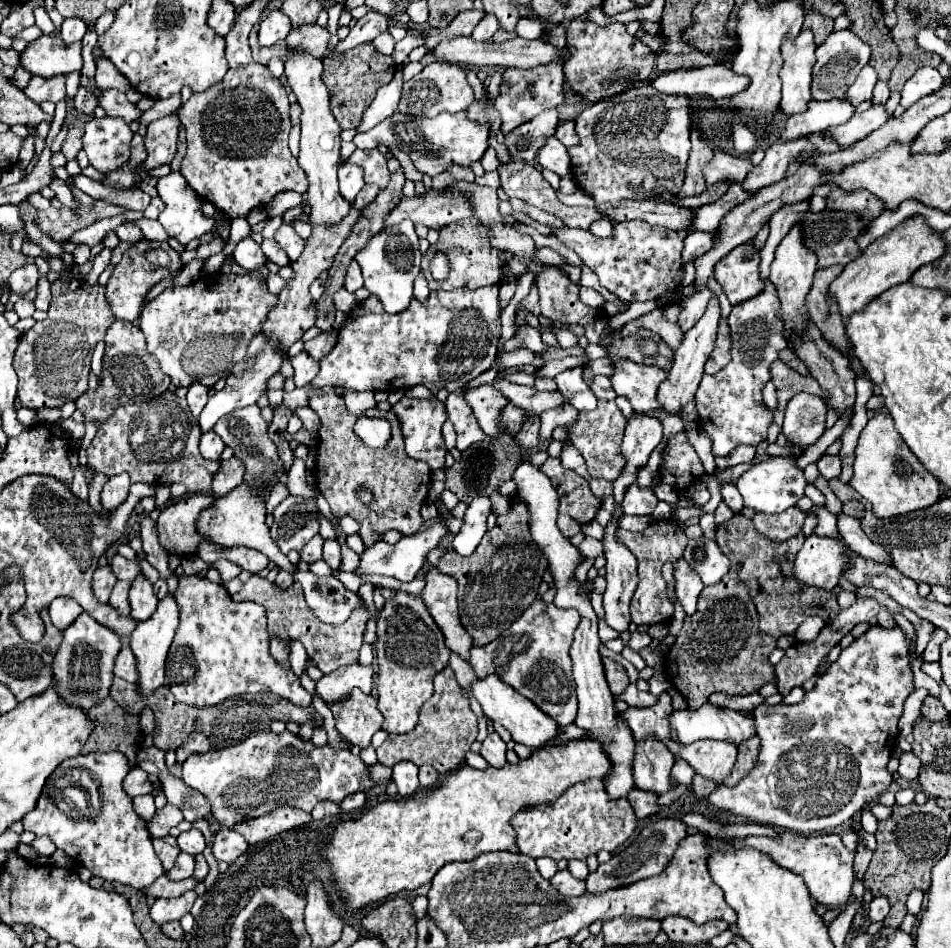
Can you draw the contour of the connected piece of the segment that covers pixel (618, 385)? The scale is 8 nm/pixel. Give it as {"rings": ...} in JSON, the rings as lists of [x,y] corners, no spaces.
{"rings":[[[614,359],[612,385],[618,395],[630,399],[632,407],[638,411],[658,411],[662,409],[658,401],[658,387],[666,379],[666,373],[658,367],[638,365],[630,359]]]}

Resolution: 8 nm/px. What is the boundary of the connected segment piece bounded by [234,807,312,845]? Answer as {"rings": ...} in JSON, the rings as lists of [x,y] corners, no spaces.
{"rings":[[[282,807],[266,817],[258,817],[254,821],[246,821],[242,825],[236,825],[234,831],[238,831],[250,845],[256,845],[256,843],[268,841],[268,837],[296,829],[296,827],[306,825],[310,821],[312,821],[312,815],[306,811],[294,809],[294,807]]]}

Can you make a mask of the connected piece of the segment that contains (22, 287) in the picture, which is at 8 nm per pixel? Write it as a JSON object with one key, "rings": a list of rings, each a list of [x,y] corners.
{"rings":[[[26,263],[24,267],[18,267],[16,271],[12,271],[12,275],[8,277],[8,287],[12,293],[28,293],[30,289],[36,287],[38,281],[38,269],[34,263]]]}

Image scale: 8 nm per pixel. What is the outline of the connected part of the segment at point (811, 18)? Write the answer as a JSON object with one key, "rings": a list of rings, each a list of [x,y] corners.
{"rings":[[[810,9],[810,11],[806,13],[806,19],[804,19],[804,29],[812,29],[814,41],[816,41],[816,45],[820,45],[820,43],[832,33],[832,29],[834,29],[834,19],[824,17],[824,15],[816,13],[814,9]]]}

